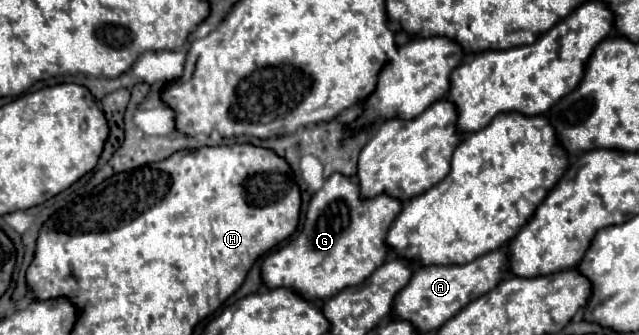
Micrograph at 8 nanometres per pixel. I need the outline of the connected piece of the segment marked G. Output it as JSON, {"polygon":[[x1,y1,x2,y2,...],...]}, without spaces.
{"polygon":[[339,172,329,176,325,180,325,188,315,192,315,196,309,202,303,232,265,258,263,268,261,268,263,282,269,288,291,288,293,292,301,294,303,298,307,298,311,302,327,300,347,286,361,284,387,260,391,250,385,244,385,236,387,236,387,230,391,228,393,220,401,212,401,208,403,208,401,200,387,196,387,194,379,194,375,198,361,198,359,182,349,176,341,176]]}

